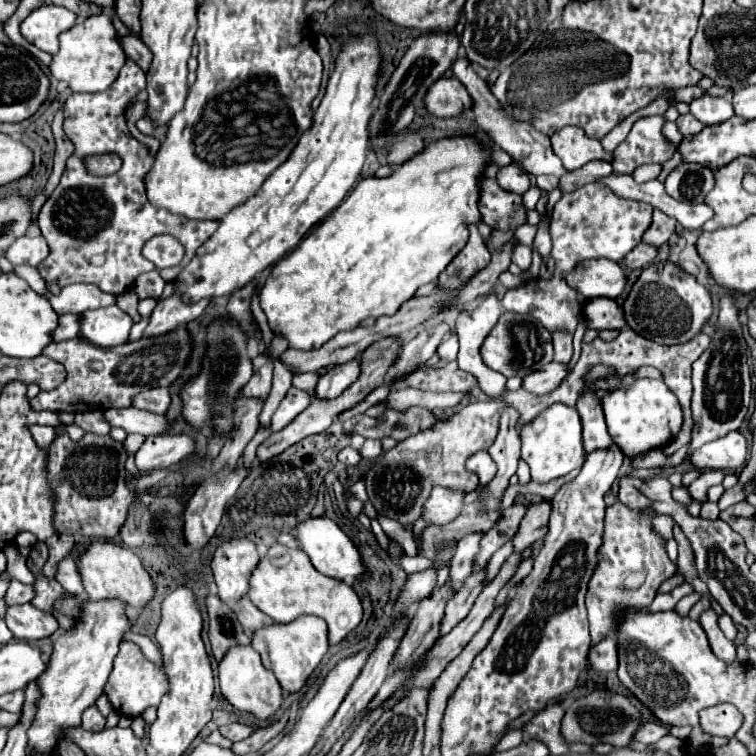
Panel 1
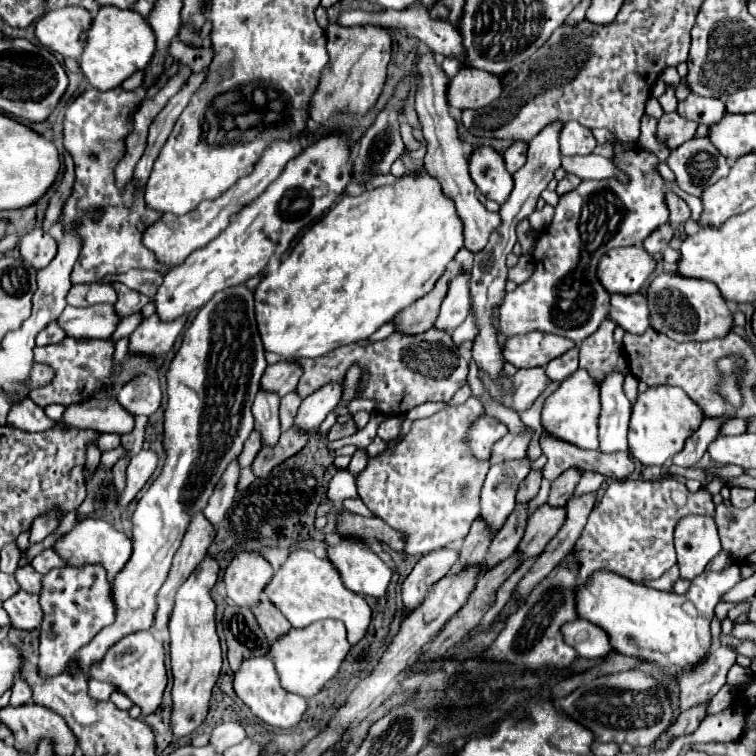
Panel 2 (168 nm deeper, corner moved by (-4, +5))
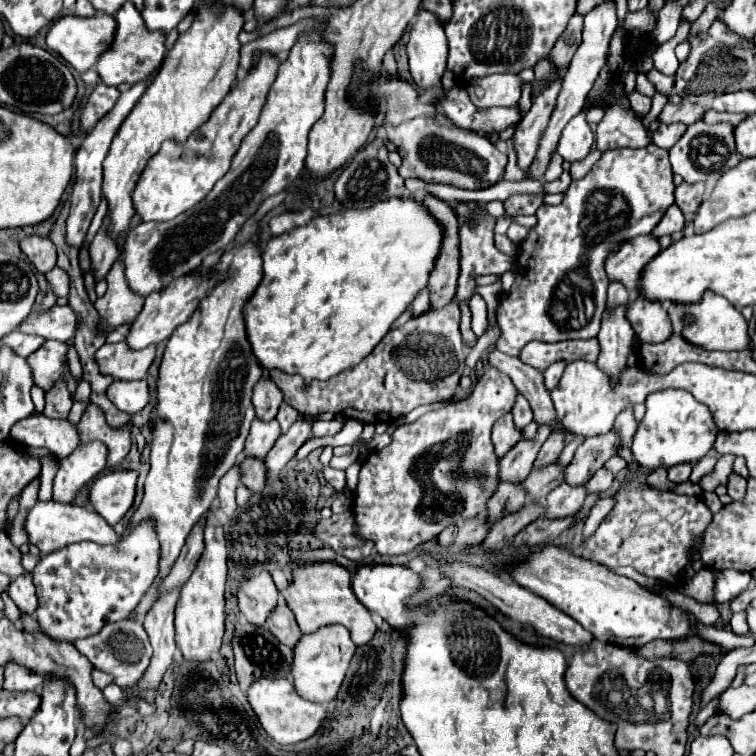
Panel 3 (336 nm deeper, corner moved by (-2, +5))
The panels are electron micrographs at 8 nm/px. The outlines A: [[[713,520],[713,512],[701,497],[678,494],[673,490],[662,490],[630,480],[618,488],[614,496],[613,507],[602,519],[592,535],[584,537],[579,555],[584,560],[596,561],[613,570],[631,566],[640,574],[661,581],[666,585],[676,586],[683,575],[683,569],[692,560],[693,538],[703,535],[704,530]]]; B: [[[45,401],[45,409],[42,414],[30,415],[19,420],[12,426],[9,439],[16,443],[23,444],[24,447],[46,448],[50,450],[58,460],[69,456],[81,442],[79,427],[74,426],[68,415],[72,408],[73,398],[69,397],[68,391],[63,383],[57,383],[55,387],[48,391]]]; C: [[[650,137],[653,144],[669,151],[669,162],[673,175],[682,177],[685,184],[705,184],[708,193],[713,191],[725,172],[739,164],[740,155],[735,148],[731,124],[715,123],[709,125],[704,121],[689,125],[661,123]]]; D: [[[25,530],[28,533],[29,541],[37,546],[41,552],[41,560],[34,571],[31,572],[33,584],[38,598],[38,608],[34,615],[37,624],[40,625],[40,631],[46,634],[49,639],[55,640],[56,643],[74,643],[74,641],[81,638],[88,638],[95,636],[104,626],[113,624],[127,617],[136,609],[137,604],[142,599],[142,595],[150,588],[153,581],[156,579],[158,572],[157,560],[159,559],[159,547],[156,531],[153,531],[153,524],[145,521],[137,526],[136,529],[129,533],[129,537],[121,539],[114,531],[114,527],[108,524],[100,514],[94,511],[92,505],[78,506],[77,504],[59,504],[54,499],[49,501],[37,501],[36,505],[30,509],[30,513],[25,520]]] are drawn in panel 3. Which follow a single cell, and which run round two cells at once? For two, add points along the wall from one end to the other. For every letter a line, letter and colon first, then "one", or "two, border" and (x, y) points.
A: one
B: two, border (43, 412), (49, 417), (67, 417)
C: two, border (687, 125), (679, 138), (669, 150)
D: two, border (121, 539), (114, 545), (78, 540), (69, 543), (59, 550), (41, 556)

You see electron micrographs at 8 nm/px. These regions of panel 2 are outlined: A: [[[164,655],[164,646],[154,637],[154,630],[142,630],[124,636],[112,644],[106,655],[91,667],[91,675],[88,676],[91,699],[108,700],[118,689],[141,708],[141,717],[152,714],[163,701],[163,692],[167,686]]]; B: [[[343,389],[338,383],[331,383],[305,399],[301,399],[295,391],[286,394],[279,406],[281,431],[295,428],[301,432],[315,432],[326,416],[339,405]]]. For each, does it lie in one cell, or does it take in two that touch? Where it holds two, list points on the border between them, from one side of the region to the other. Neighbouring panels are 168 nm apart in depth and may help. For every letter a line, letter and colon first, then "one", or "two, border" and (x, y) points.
A: two, border (90, 676), (111, 683), (116, 688)
B: two, border (302, 399), (293, 417), (293, 427)

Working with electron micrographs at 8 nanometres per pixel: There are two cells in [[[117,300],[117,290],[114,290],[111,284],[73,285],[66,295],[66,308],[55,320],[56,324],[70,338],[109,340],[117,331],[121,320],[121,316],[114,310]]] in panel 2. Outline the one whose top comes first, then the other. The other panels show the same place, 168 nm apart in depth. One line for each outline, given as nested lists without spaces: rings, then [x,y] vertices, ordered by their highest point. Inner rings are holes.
[[[78,284],[73,285],[66,295],[69,306],[88,307],[96,304],[116,304],[117,290],[111,284]]]
[[[96,304],[88,307],[75,307],[66,305],[62,315],[56,319],[56,324],[64,330],[67,337],[75,339],[99,339],[109,340],[117,331],[121,316],[114,310],[111,304]]]

